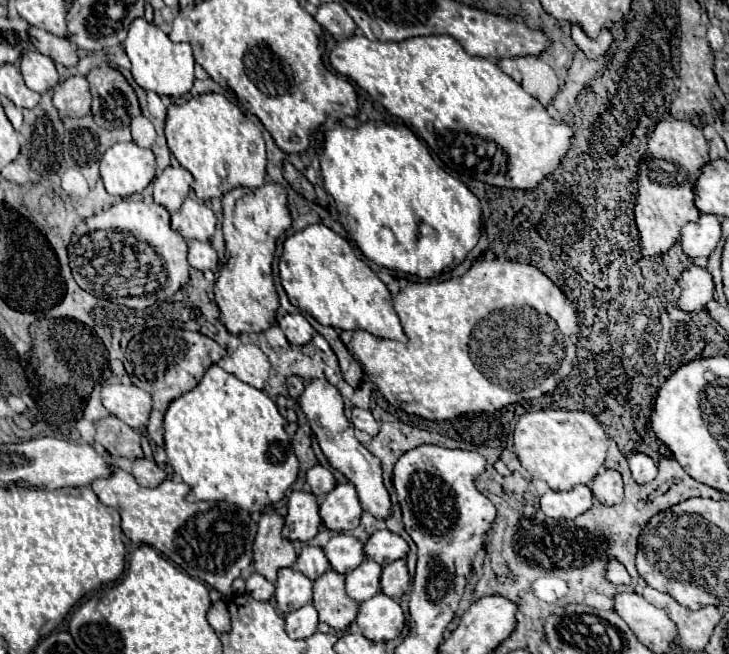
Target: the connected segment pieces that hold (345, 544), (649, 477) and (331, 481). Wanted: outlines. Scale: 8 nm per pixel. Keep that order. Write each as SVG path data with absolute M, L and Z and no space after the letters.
M337 533L335 537L331 537L323 551L325 551L331 567L343 575L353 571L355 567L359 567L365 561L363 541L359 541L353 535L345 535L345 533Z
M633 451L633 453L629 455L629 465L631 465L633 479L635 479L639 485L653 481L653 477L657 475L657 465L655 465L655 461L653 461L649 455L645 455L645 453Z
M315 465L307 471L307 489L311 493L315 493L317 497L327 495L333 487L335 487L335 477L329 469L325 469L321 465Z

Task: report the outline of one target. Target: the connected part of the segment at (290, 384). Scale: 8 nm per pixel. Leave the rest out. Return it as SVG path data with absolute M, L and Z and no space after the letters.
M299 375L287 377L287 391L289 391L289 395L291 395L293 399L297 399L297 397L303 393L303 389L305 389L303 377L299 377Z

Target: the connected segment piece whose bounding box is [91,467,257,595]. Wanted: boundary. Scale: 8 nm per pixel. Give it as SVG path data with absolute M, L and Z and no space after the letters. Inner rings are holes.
M113 467L113 475L97 479L91 489L99 501L115 507L121 515L123 533L137 545L145 543L177 563L191 577L209 587L231 595L231 583L243 569L253 565L253 541L257 535L255 519L231 503L189 503L185 497L191 491L187 483L165 479L159 487L141 487L131 473Z

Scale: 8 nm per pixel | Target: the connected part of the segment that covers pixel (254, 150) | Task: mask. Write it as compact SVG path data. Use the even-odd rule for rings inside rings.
M205 93L185 103L169 105L165 139L175 159L195 177L193 189L203 201L223 197L225 191L237 185L255 189L265 183L267 157L263 135L253 121L221 93Z

